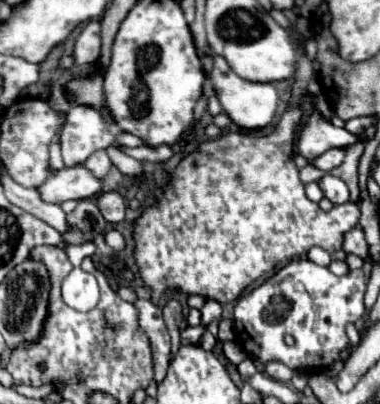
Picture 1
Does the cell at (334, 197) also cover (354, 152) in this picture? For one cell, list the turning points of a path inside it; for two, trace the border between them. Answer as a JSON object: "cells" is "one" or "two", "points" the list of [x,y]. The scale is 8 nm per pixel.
{"cells":"two","points":[[331,172],[331,175],[339,177],[339,179],[342,179],[349,186],[350,200]]}

